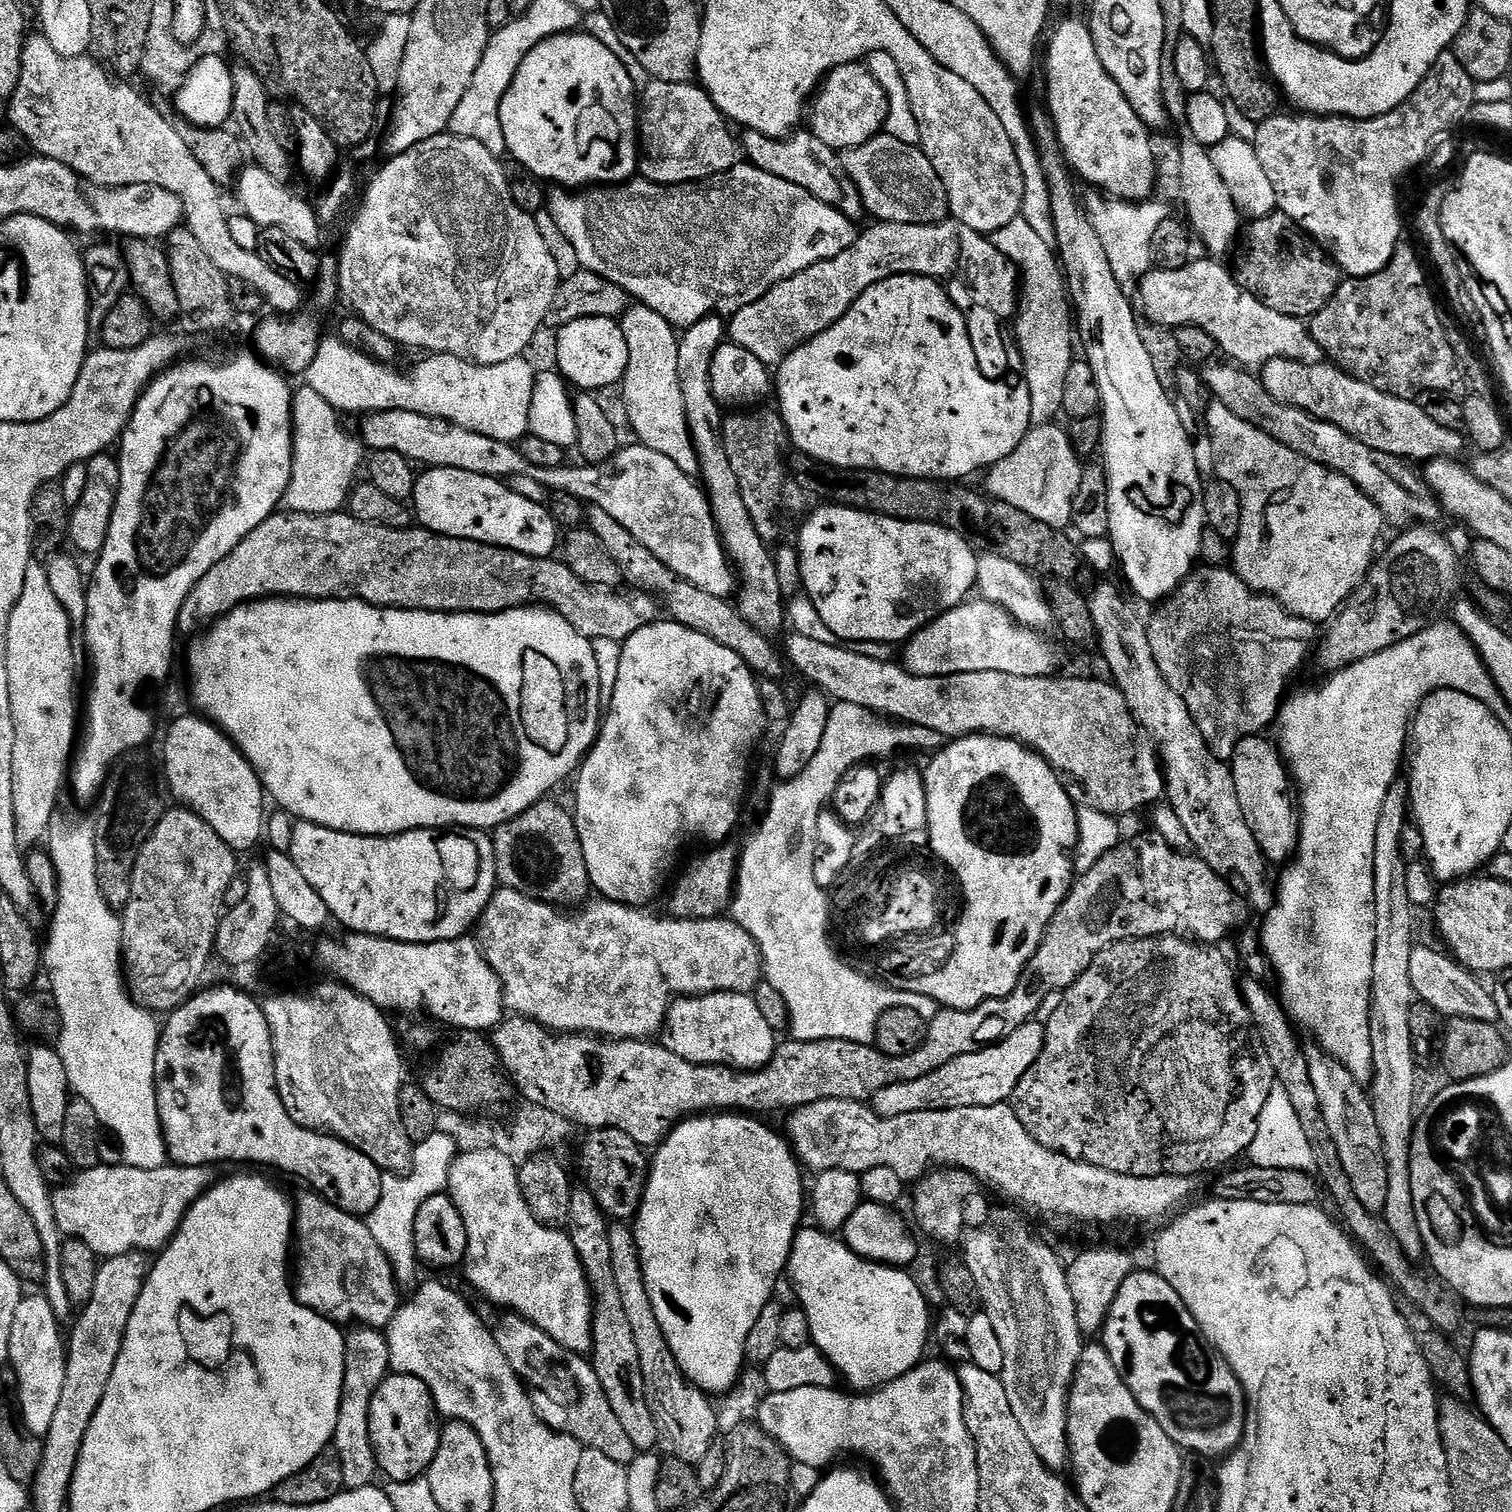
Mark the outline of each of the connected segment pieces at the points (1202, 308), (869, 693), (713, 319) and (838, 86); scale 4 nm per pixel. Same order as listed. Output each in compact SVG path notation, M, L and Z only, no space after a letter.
M1203 259L1179 266L1156 266L1143 273L1139 281L1140 306L1138 302L1142 316L1144 311L1150 323L1161 324L1169 330L1187 324L1206 330L1206 334L1216 340L1217 349L1240 366L1262 366L1274 357L1286 357L1303 364L1319 364L1325 359L1324 351L1314 342L1309 325L1303 319L1270 310L1270 306L1258 302L1254 294L1245 290L1229 269L1227 272L1220 265L1223 263Z
M799 630L792 632L782 644L787 663L792 664L809 680L813 689L819 690L833 701L853 703L864 707L881 718L891 718L905 725L929 727L945 738L957 736L1001 736L1026 744L1033 752L1040 753L1046 763L1060 778L1077 809L1096 810L1107 816L1123 818L1147 804L1155 805L1156 799L1165 795L1164 774L1157 757L1144 752L1140 745L1141 733L1126 706L1126 698L1115 684L1104 680L1083 680L1072 676L1069 680L1054 680L1047 676L1019 676L997 672L967 672L949 676L915 676L899 663L875 661L865 654L856 653L852 646L827 645L816 639L806 638Z
M710 315L694 322L694 326L683 329L678 339L678 390L682 390L682 406L686 406L686 422L690 430L692 445L700 463L699 479L702 481L704 495L708 498L708 505L712 508L712 516L716 520L716 526L720 530L720 538L724 541L724 547L730 553L734 561L735 571L738 573L738 607L742 618L750 622L759 632L771 633L771 628L780 628L784 624L784 599L786 593L780 586L780 570L777 557L773 549L765 544L762 538L758 538L758 530L754 526L754 518L750 518L750 510L746 510L746 502L742 502L742 489L738 486L738 477L730 466L730 458L726 454L724 445L724 416L722 406L714 398L714 390L710 382L710 366L714 354L726 340L726 320L723 316Z
M857 62L840 65L824 77L811 101L806 124L826 146L847 150L881 135L887 117L888 99L882 86L878 86L874 74L870 74L867 63Z

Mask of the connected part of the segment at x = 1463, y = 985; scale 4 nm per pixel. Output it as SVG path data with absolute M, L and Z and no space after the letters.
M1417 946L1410 954L1410 982L1416 991L1416 999L1421 1004L1434 1006L1441 1016L1451 1018L1474 1018L1478 1022L1496 1024L1500 1019L1495 995L1483 984L1477 973L1463 968L1451 955L1445 954L1439 947L1424 948Z

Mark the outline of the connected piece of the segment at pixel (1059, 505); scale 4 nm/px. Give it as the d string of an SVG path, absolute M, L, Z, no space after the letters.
M1053 422L1029 428L1013 452L987 469L983 487L995 500L1010 502L1030 518L1064 530L1072 522L1074 494L1078 494L1078 482L1082 482L1082 460L1072 449L1067 431L1058 425Z

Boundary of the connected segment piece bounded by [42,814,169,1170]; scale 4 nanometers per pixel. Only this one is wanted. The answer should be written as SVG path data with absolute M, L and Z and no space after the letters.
M61 814L53 815L50 826L48 827L48 835L46 837L46 851L48 856L52 859L53 866L56 868L56 877L58 878L58 894L56 895L56 906L54 911L51 913L52 916L52 929L48 932L48 940L46 936L46 943L42 948L42 964L46 969L46 976L48 972L48 980L52 985L50 985L50 991L52 997L56 1000L56 1008L60 1011L60 1031L58 1033L58 1051L62 1062L66 1066L66 1078L68 1079L68 1087L79 1099L90 1102L90 1106L94 1106L94 1114L98 1114L101 1125L105 1129L108 1128L113 1137L118 1141L118 1151L119 1155L122 1157L123 1163L129 1168L137 1168L138 1170L158 1170L159 1168L165 1167L169 1163L168 1158L168 1147L164 1144L164 1132L160 1129L160 1119L158 1118L158 1106L156 1105L156 1051L160 1045L160 1033L162 1031L161 1025L158 1023L157 1017L153 1013L149 1012L147 1008L142 1008L140 1005L135 1004L131 996L128 995L126 991L126 985L124 983L124 977L122 975L122 941L120 939L120 930L122 927L122 920L119 915L114 911L113 908L109 906L106 902L106 898L102 898L102 892L98 890L98 862L96 861L96 855L94 854L94 842L96 841L96 826L91 819L83 820L80 816L60 816Z

